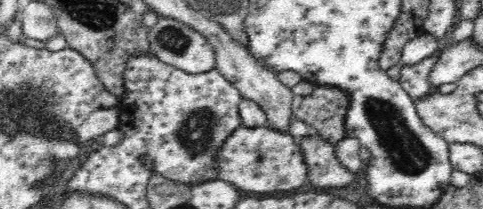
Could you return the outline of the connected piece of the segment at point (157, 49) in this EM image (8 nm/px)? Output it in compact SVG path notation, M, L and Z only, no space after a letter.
M160 17L157 24L148 30L150 51L162 62L170 64L188 74L202 74L215 68L215 50L205 36L186 23L173 18Z

